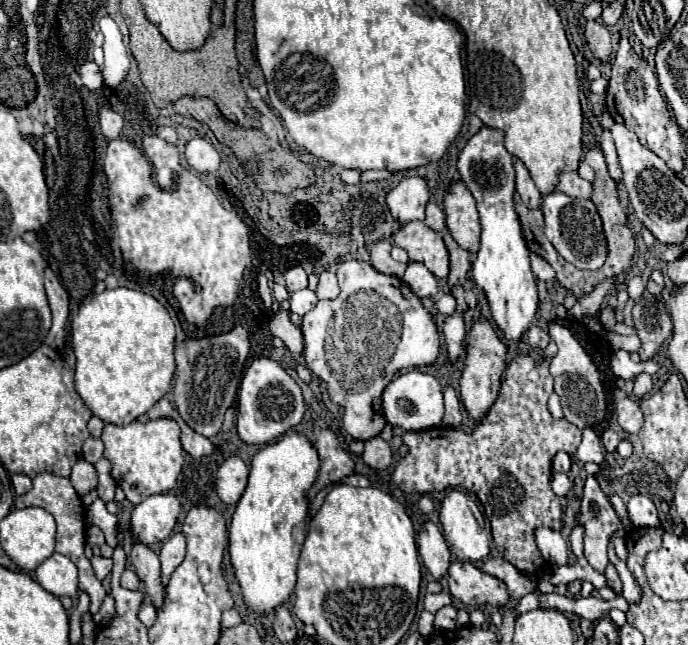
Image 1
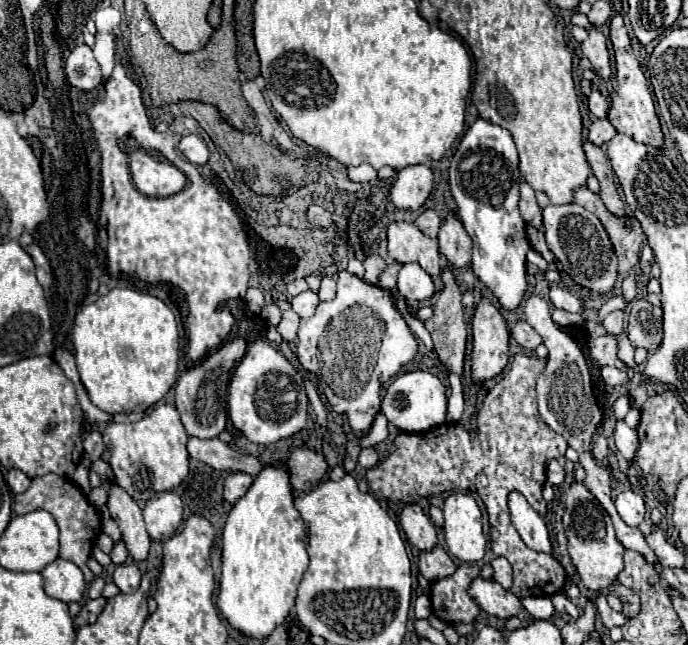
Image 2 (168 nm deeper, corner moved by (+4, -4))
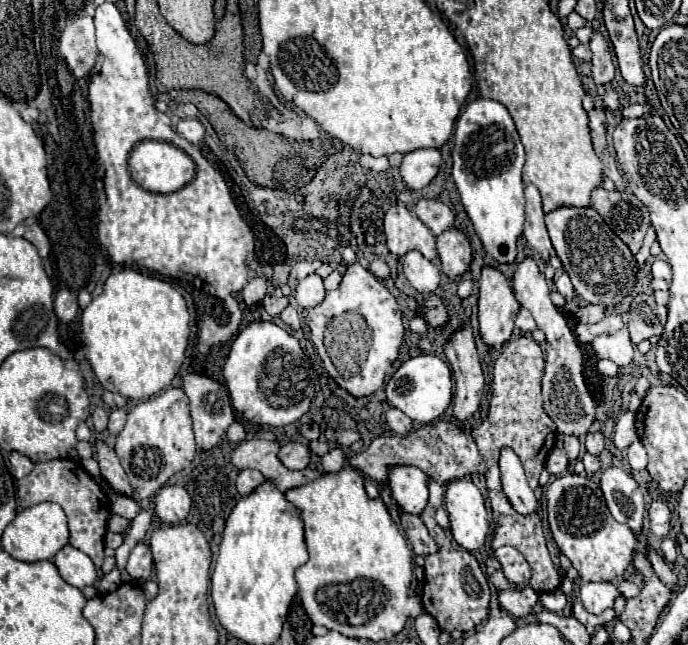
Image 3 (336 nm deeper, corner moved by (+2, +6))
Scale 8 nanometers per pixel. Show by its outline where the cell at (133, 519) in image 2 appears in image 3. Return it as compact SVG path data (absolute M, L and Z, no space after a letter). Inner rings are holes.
M96 442L96 460L100 464L100 472L104 476L104 480L110 484L110 488L122 496L134 496L132 484L116 456L116 452L112 448L108 448L104 442Z

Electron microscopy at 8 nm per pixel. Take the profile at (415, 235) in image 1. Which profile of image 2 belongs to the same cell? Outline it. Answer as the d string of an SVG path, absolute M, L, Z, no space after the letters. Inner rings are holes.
M408 222L388 224L388 256L400 264L416 262L432 278L440 274L438 240L424 236L414 224Z

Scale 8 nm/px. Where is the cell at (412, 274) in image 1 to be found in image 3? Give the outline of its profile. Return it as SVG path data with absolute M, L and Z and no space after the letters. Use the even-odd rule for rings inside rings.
M408 252L406 256L400 258L402 268L404 268L404 276L408 278L408 282L422 294L432 294L438 284L440 284L440 270L426 260L420 252Z

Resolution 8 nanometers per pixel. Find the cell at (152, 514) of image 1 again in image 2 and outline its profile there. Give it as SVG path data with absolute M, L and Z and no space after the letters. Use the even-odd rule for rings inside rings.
M160 492L144 506L146 530L152 540L168 540L182 524L182 500L174 492Z

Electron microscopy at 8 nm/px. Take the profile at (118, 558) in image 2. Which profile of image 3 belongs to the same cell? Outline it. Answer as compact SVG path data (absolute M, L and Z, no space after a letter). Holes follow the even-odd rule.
M112 492L112 512L132 522L138 514L138 500L130 500L128 496L118 496L116 492Z

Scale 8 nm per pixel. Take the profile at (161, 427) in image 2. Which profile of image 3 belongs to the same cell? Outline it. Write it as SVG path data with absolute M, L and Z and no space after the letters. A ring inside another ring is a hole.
M166 388L156 398L138 402L128 412L124 430L116 438L116 454L124 466L138 500L152 498L176 472L190 466L196 456L188 396L182 388Z

